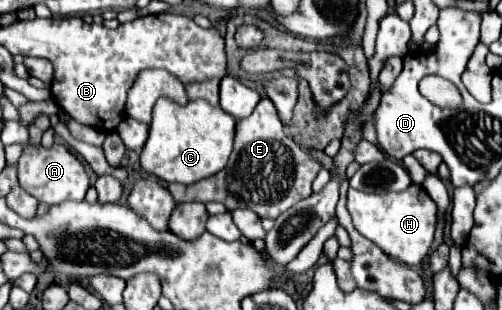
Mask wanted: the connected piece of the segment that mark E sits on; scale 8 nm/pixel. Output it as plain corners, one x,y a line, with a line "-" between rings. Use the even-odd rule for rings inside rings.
262,97
252,115
236,123
234,153
226,169
192,185
170,183
168,191
172,193
176,203
220,201
226,205
228,211
246,207
252,209
258,217
276,219
280,213
296,205
300,199
312,195
312,181
316,179
320,169
322,165
310,159
294,143
294,139
290,139
290,135
284,133
276,107
268,97

